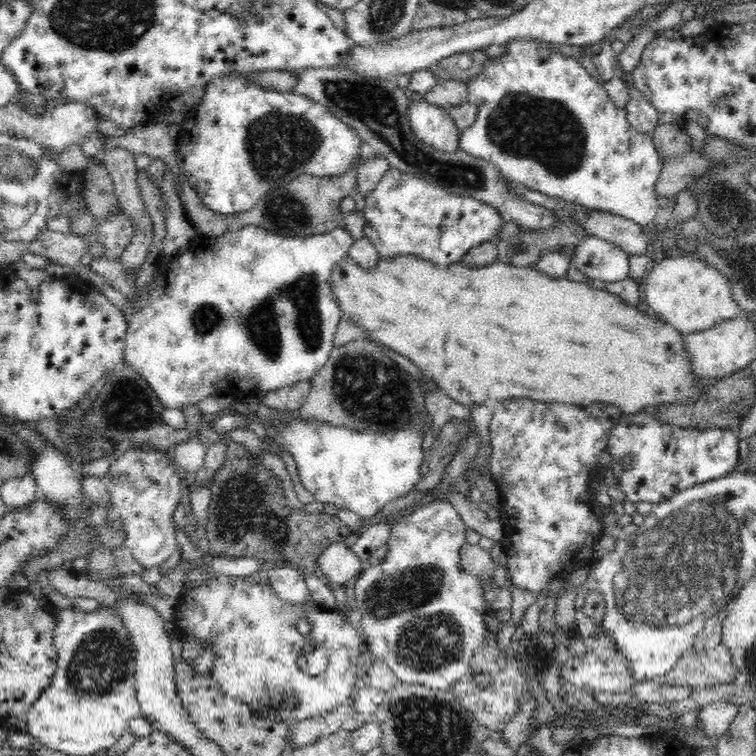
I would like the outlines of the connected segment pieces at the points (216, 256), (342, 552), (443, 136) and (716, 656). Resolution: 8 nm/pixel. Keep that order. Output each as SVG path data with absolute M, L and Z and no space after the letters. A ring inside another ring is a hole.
M244 226L243 228L231 231L222 237L212 238L212 242L208 244L208 246L196 246L194 250L188 250L181 258L178 258L176 261L170 261L169 264L166 264L166 276L162 276L162 279L159 279L158 282L153 284L153 287L149 290L149 295L147 299L145 299L144 303L137 304L139 298L136 299L136 306L141 306L135 308L135 313L133 316L131 315L132 308L129 308L129 304L126 304L126 310L124 310L124 316L126 316L126 321L129 322L129 326L127 327L127 338L126 338L126 348L124 350L124 362L130 364L133 369L136 369L138 374L142 375L146 382L152 387L152 390L158 395L160 401L165 406L165 408L181 408L184 405L195 404L199 400L206 398L206 396L210 396L211 394L222 395L225 393L231 393L233 396L238 399L240 392L246 390L260 390L262 392L268 392L273 390L280 390L285 386L292 386L296 384L296 382L307 382L313 379L316 376L316 373L324 366L324 363L327 361L329 357L330 351L334 348L332 340L334 340L334 332L336 332L336 328L338 328L338 324L340 322L341 312L338 308L337 302L335 298L331 296L331 288L329 285L330 274L332 274L332 270L334 270L334 266L336 266L336 262L338 260L342 260L349 255L349 248L352 246L353 237L350 235L350 232L345 228L345 226L334 228L334 230L330 230L330 233L327 234L316 234L312 237L304 238L283 238L268 230L259 228L258 226Z
M344 543L330 545L319 554L317 560L318 570L330 586L353 583L365 566Z
M422 100L412 102L407 115L414 134L423 143L446 154L456 154L460 150L461 131L448 109Z
M720 644L714 650L708 649L701 654L697 654L692 648L686 650L674 669L665 676L665 683L704 688L718 682L730 682L734 676L736 666L730 651Z

